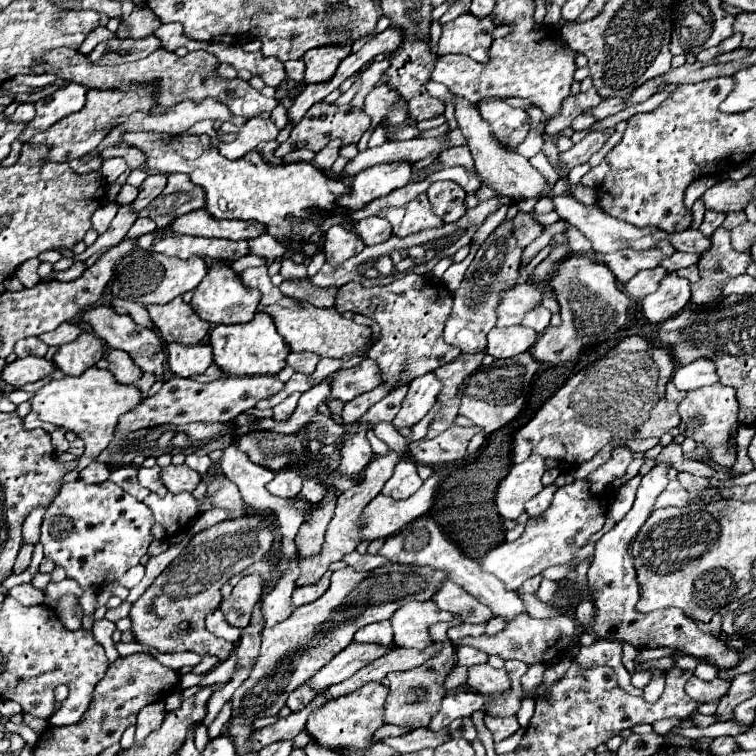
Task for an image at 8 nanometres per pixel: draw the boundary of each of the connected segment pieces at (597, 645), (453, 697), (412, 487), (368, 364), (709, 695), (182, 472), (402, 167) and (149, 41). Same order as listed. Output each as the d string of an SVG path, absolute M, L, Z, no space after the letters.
M599 639L589 647L581 647L575 661L579 661L579 667L587 669L587 667L597 667L597 665L607 665L615 671L619 685L623 687L623 691L631 693L631 695L641 695L641 689L635 689L631 685L631 677L629 671L623 667L621 663L621 643L619 641L607 641L607 639Z
M449 691L441 703L441 709L439 713L435 715L435 719L431 721L429 729L433 731L441 731L445 729L451 721L455 719L461 719L461 717L471 717L475 711L485 711L485 705L487 705L487 699L485 695L479 695L475 691Z
M401 459L391 475L391 479L383 487L383 495L393 499L407 499L421 487L421 477L417 475L417 465L411 459Z
M363 359L363 363L351 367L351 369L341 369L333 371L329 375L331 383L331 395L329 399L339 399L339 401L351 401L361 393L367 393L381 385L381 375L377 363L371 359Z
M693 675L687 681L685 691L691 699L695 699L699 703L717 703L727 693L729 685L731 685L731 681L725 681L725 679L719 679L719 677L715 677L713 681L703 681L703 679Z
M169 465L163 469L161 473L161 479L165 483L165 487L171 491L171 493L183 493L183 491L193 491L199 481L201 481L201 475L193 469L189 469L187 465L181 465L181 467L175 467L175 465Z
M381 163L379 167L369 167L355 175L351 193L339 197L339 205L345 209L363 209L373 199L389 195L391 191L403 187L411 179L411 163Z
M153 35L147 37L147 39L131 39L131 37L129 39L111 39L111 41L99 43L87 57L91 57L91 63L99 63L105 53L115 51L115 53L121 53L121 55L133 53L135 57L143 59L149 53L157 51L159 47L161 47L161 41L157 37L153 37Z

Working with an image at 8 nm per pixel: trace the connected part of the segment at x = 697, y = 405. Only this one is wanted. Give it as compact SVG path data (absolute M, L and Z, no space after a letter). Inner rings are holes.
M715 383L709 387L699 387L695 391L687 391L685 399L677 405L677 411L681 415L681 423L679 423L681 435L693 439L697 445L703 445L707 449L707 455L721 467L733 467L735 457L737 457L735 433L739 427L735 389Z

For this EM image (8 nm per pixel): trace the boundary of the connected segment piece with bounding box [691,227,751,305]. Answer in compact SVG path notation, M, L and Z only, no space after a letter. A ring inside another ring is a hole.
M719 227L713 237L713 247L699 259L701 281L691 287L691 301L695 305L707 305L721 297L723 283L739 277L751 263L749 253L737 253L729 243L729 231Z

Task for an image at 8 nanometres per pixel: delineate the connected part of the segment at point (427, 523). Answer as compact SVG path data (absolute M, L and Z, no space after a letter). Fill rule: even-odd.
M417 519L413 523L409 523L405 529L401 529L397 535L391 535L385 539L385 545L379 549L379 555L393 561L393 563L405 563L405 565L429 565L435 569L443 569L449 573L449 579L457 585L461 585L467 593L475 595L481 603L485 603L491 611L495 611L497 615L507 617L507 621L513 621L515 615L525 611L525 603L517 597L517 593L507 591L503 587L503 583L499 579L495 579L495 575L487 575L477 561L467 559L459 553L459 549L447 541L441 533L441 529L437 527L437 523L433 519Z

